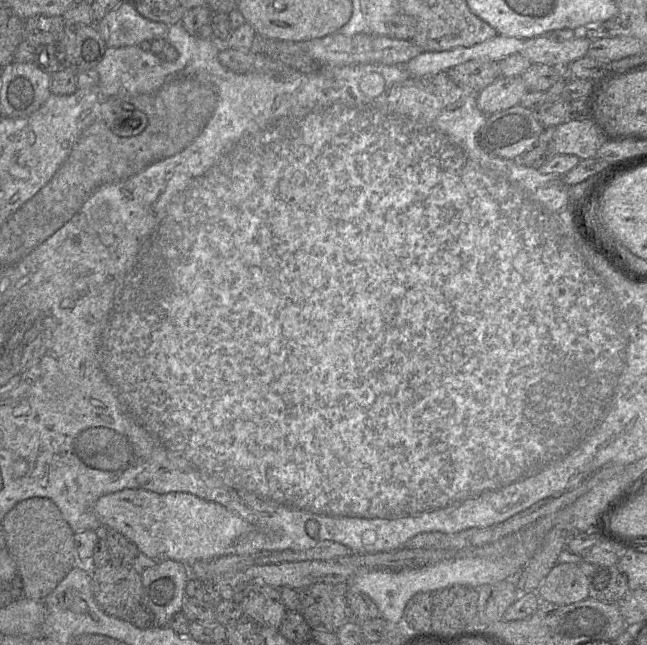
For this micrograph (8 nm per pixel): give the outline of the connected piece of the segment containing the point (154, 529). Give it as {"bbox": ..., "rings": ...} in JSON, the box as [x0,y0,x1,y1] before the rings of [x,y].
{"bbox":[93,489,253,565],"rings":[[[124,489],[100,497],[93,511],[102,526],[128,538],[147,557],[186,565],[232,553],[236,541],[253,530],[249,522],[222,505],[181,492],[158,494],[144,489]]]}

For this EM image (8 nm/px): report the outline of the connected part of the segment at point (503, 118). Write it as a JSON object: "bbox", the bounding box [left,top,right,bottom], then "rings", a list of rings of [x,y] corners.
{"bbox":[479,104,543,158],"rings":[[[519,104],[487,115],[479,132],[479,145],[489,154],[518,158],[538,144],[543,130],[536,110]]]}

